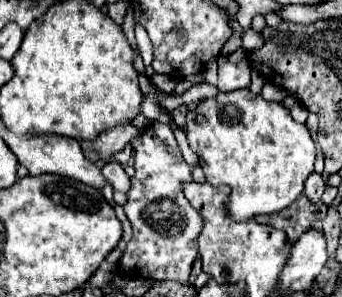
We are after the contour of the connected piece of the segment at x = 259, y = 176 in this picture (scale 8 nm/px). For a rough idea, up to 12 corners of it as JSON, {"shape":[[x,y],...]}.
{"shape":[[249,89],[203,99],[185,133],[237,221],[285,209],[315,143]]}

